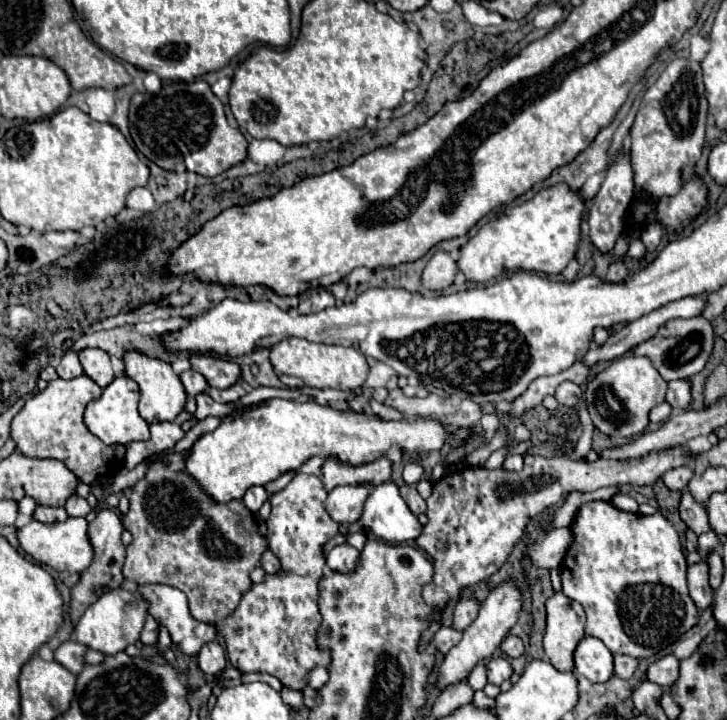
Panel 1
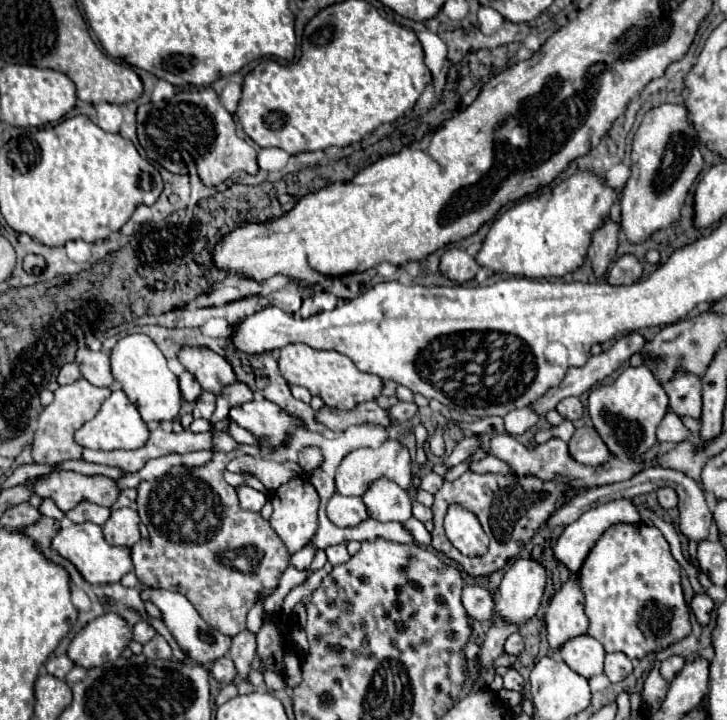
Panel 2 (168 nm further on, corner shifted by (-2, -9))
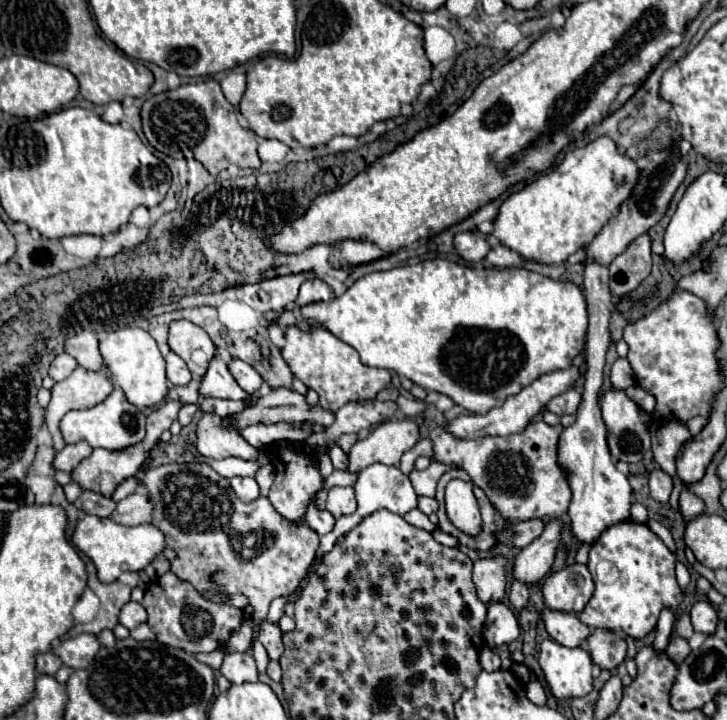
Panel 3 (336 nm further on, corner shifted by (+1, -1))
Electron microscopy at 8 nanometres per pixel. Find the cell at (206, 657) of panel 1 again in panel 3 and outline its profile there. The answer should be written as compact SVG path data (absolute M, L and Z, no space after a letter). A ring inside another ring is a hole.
M242 652L242 654L226 654L220 674L226 676L232 684L244 684L244 682L258 682L258 672L256 672L256 662L252 654Z

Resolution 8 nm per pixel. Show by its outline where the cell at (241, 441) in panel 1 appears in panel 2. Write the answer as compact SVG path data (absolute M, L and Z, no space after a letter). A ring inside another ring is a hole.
M261 400L261 402L247 402L243 406L235 406L231 408L229 416L245 430L249 430L257 440L259 446L265 448L281 448L281 446L289 446L293 442L293 434L303 426L301 420L295 414L289 414L287 410L281 410L275 402L269 400Z

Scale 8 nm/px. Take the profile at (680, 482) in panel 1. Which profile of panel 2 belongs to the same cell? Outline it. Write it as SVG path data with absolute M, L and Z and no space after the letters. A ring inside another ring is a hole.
M661 488L657 490L657 500L663 508L675 508L677 506L677 492L673 488Z

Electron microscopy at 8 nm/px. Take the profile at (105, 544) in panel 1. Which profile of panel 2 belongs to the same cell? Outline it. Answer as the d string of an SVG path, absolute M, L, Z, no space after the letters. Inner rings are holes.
M119 508L113 510L109 520L103 526L103 538L111 546L123 546L131 548L139 538L139 516L131 508Z

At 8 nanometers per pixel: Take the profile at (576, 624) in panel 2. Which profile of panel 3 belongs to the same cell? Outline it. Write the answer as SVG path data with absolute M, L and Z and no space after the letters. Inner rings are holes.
M572 564L550 574L544 580L542 592L546 606L552 610L580 612L594 592L594 582L584 564Z

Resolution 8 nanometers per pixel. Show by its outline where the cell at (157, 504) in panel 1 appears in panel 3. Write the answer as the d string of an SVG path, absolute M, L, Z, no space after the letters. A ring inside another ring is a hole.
M184 462L164 464L148 470L142 482L146 484L152 502L156 506L152 524L164 532L166 544L178 552L178 558L170 560L172 572L178 578L188 580L198 592L214 586L226 594L244 594L252 604L255 626L252 642L247 650L252 654L253 643L260 631L259 623L266 619L270 602L298 588L298 584L302 582L306 570L310 568L316 556L320 536L304 522L286 522L286 518L282 518L274 510L272 502L266 496L258 496L250 504L240 502L234 490L230 490L228 480L222 478L218 472L214 472L208 464L184 464Z

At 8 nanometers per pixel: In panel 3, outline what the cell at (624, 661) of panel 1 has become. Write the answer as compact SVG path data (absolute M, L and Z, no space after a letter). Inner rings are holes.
M596 628L586 638L586 648L590 650L594 664L604 670L616 670L626 658L626 640L606 628Z

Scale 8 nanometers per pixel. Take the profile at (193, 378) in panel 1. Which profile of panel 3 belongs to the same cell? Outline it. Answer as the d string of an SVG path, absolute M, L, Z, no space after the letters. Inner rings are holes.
M168 352L168 356L164 360L166 360L166 378L172 384L180 384L182 386L182 384L188 384L192 380L190 370L182 362L182 358L178 358L174 352Z

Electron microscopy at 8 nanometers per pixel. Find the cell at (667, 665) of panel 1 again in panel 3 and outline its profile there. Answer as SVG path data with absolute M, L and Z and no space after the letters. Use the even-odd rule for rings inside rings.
M680 636L672 638L672 640L670 640L670 644L666 646L666 654L668 654L676 664L680 664L680 662L690 654L688 640L684 640L684 638L680 638Z

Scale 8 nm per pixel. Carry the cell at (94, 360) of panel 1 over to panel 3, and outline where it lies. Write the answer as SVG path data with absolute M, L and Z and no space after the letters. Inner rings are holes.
M80 332L70 338L66 338L64 348L70 356L76 358L76 362L86 368L98 372L102 368L102 356L98 350L98 338L94 332Z

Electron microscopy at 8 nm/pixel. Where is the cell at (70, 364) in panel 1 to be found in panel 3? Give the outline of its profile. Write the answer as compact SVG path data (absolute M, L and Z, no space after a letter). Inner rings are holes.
M62 352L62 354L58 354L56 358L54 358L54 362L50 364L50 370L48 370L48 376L52 378L52 380L64 380L66 376L70 376L72 374L72 370L78 366L78 362L70 356L70 354L66 354L66 352Z

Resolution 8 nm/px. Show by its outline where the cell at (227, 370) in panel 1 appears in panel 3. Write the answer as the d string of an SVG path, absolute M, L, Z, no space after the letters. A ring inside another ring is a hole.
M174 320L168 330L168 346L176 352L196 376L204 376L216 346L210 336L190 320Z

